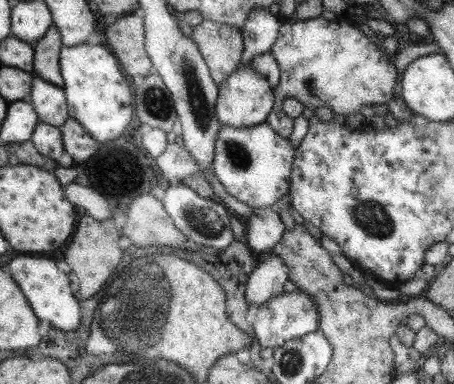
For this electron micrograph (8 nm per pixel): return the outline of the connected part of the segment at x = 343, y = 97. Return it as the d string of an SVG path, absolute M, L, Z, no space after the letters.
M294 16L277 17L280 19L279 31L269 54L280 68L280 81L273 90L278 106L274 106L274 114L266 118L266 123L274 126L278 134L286 134L288 138L293 129L293 120L281 108L283 98L288 96L311 109L326 106L333 115L344 118L358 113L362 106L382 104L391 99L396 70L390 62L399 47L393 35L382 36L376 32L381 48L374 45L370 50L368 38L362 30L356 29L353 21L332 22L322 17L300 21Z

